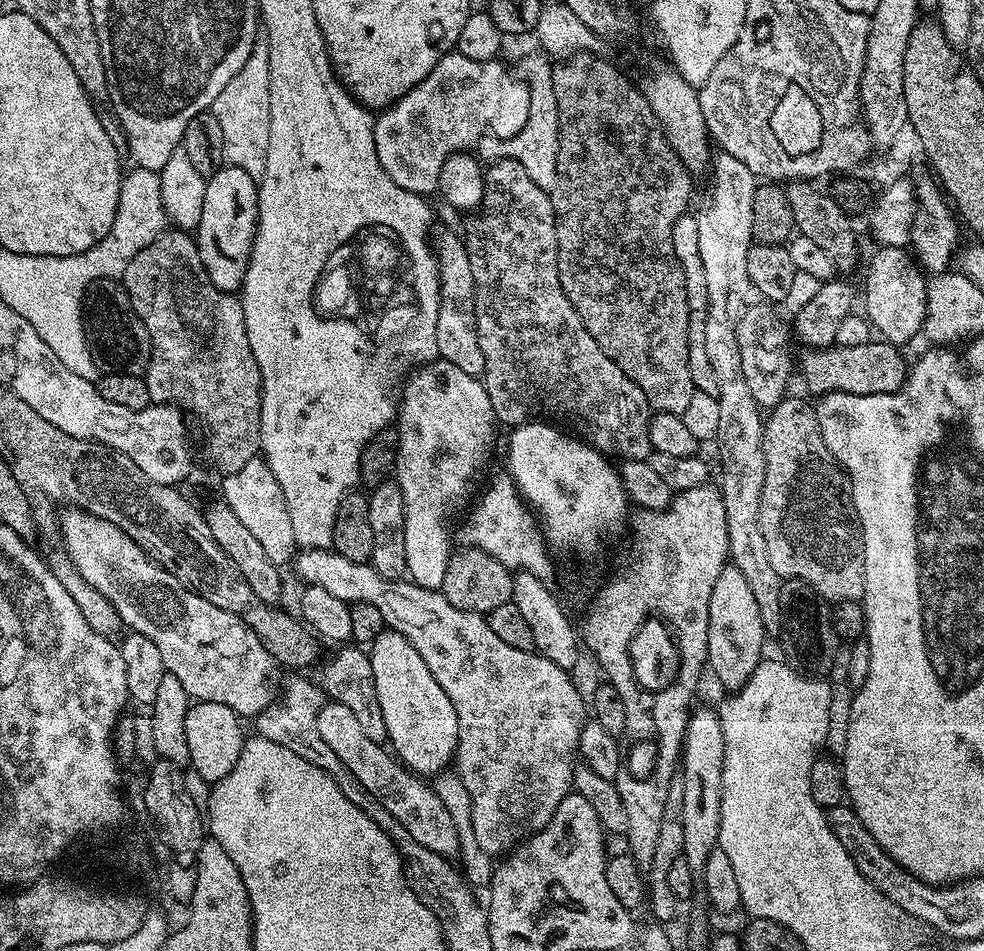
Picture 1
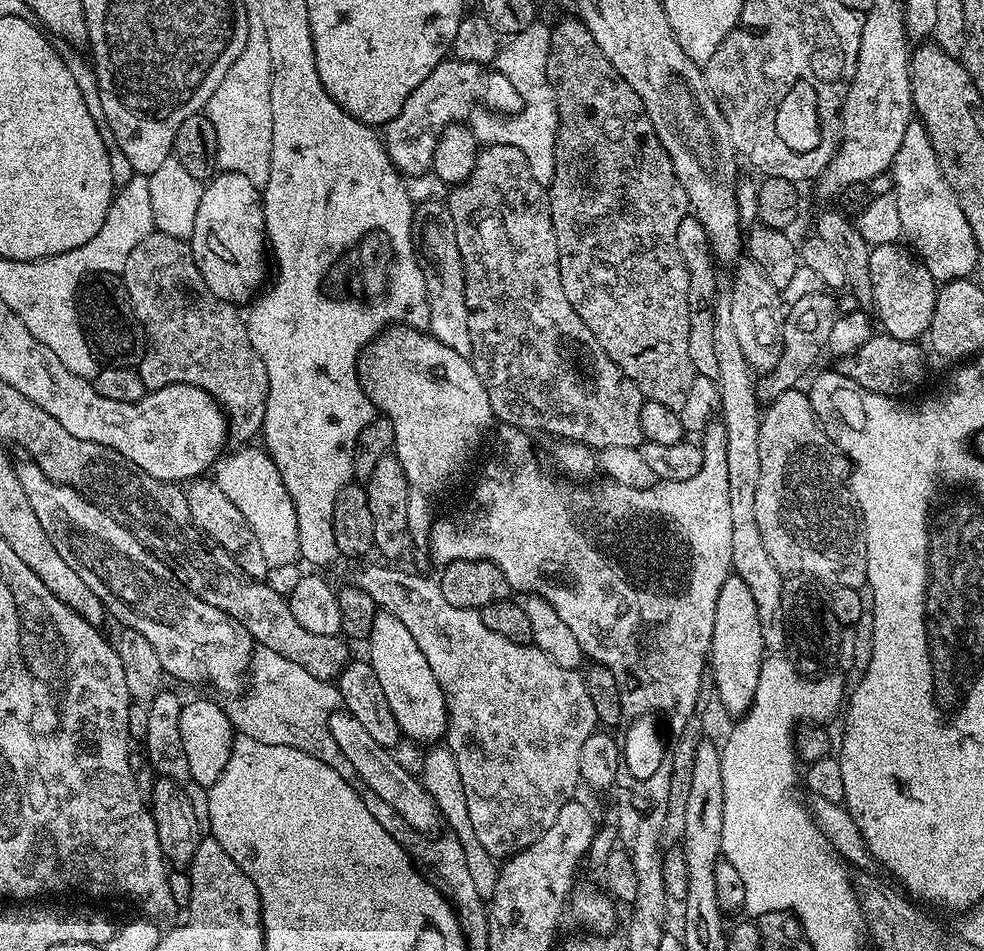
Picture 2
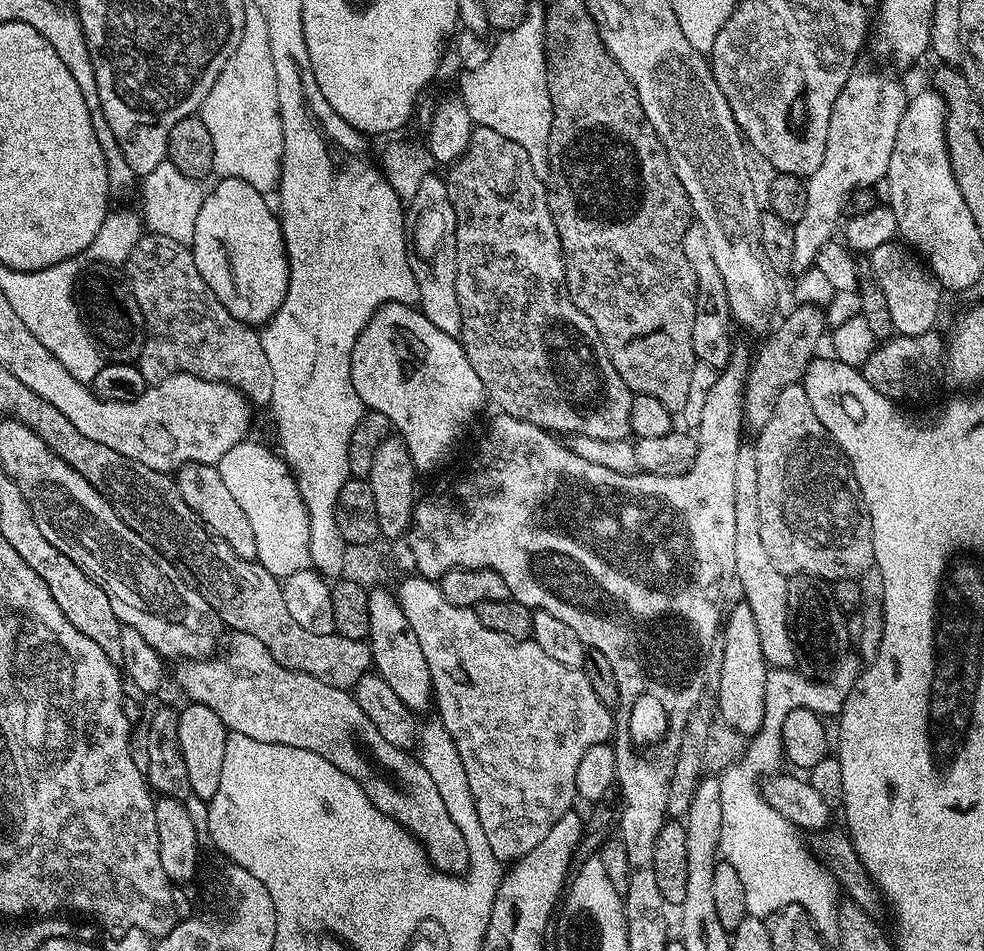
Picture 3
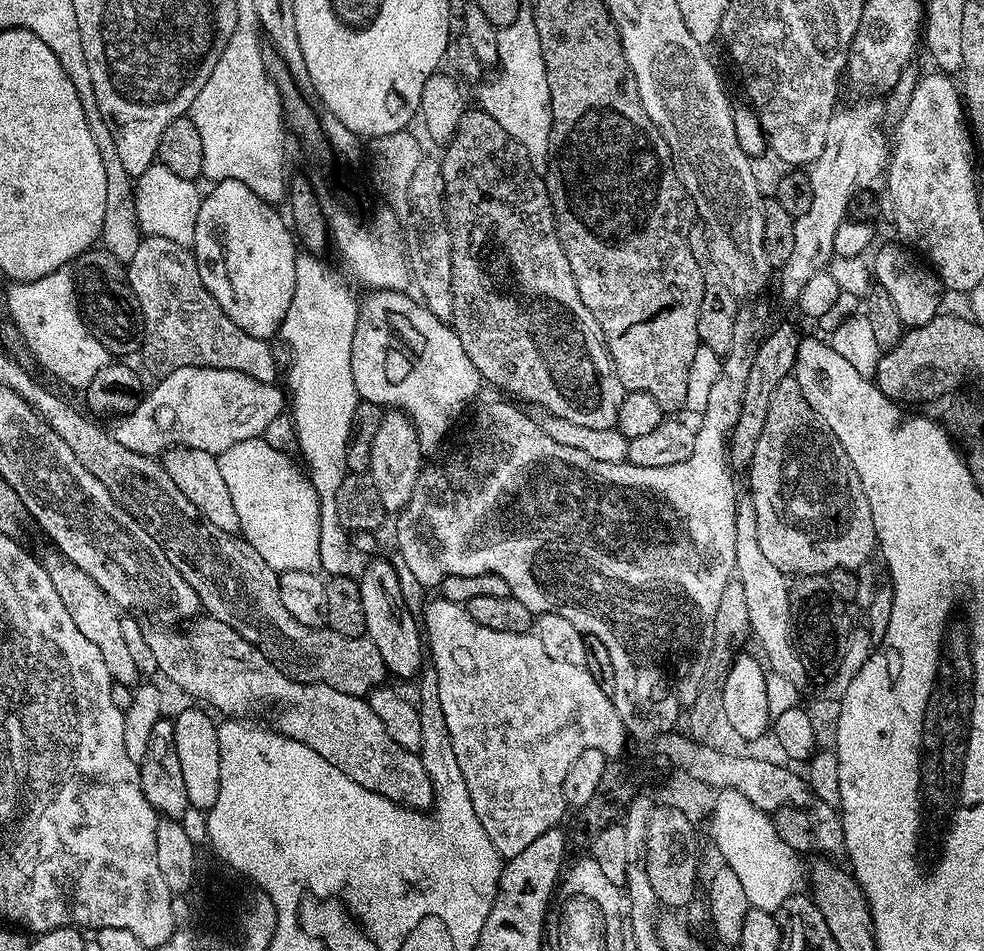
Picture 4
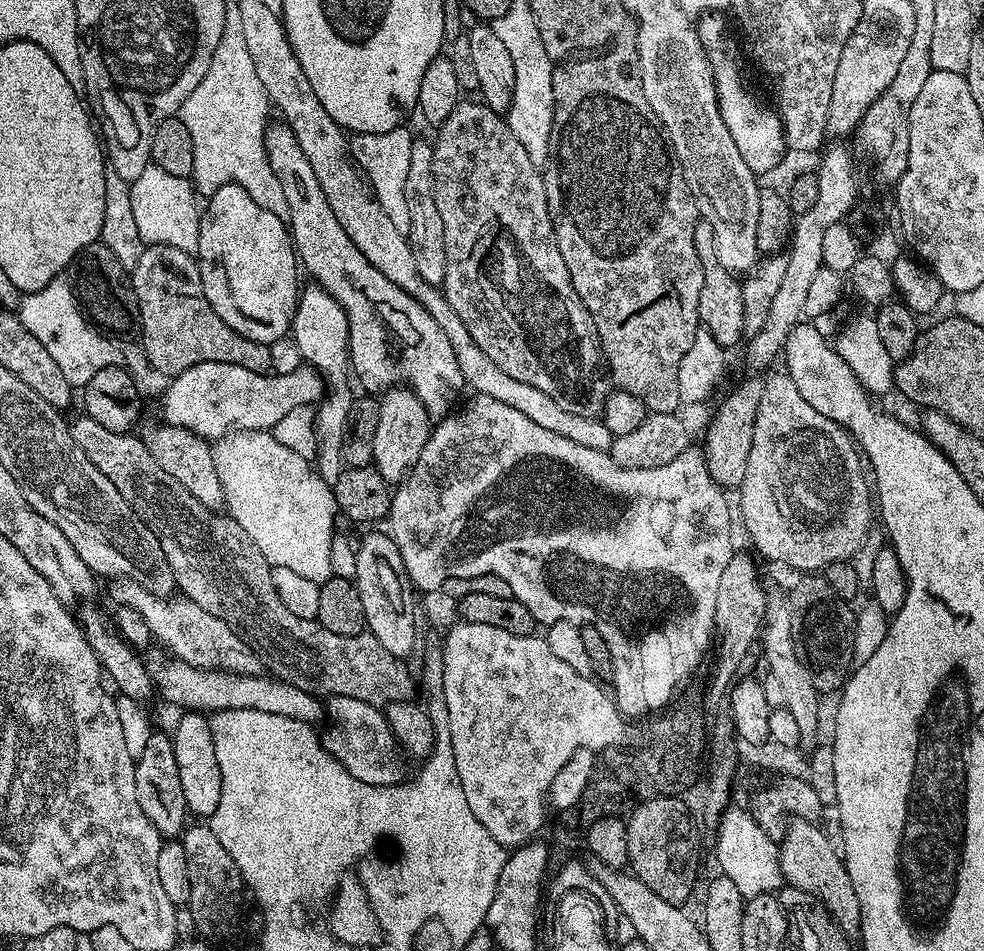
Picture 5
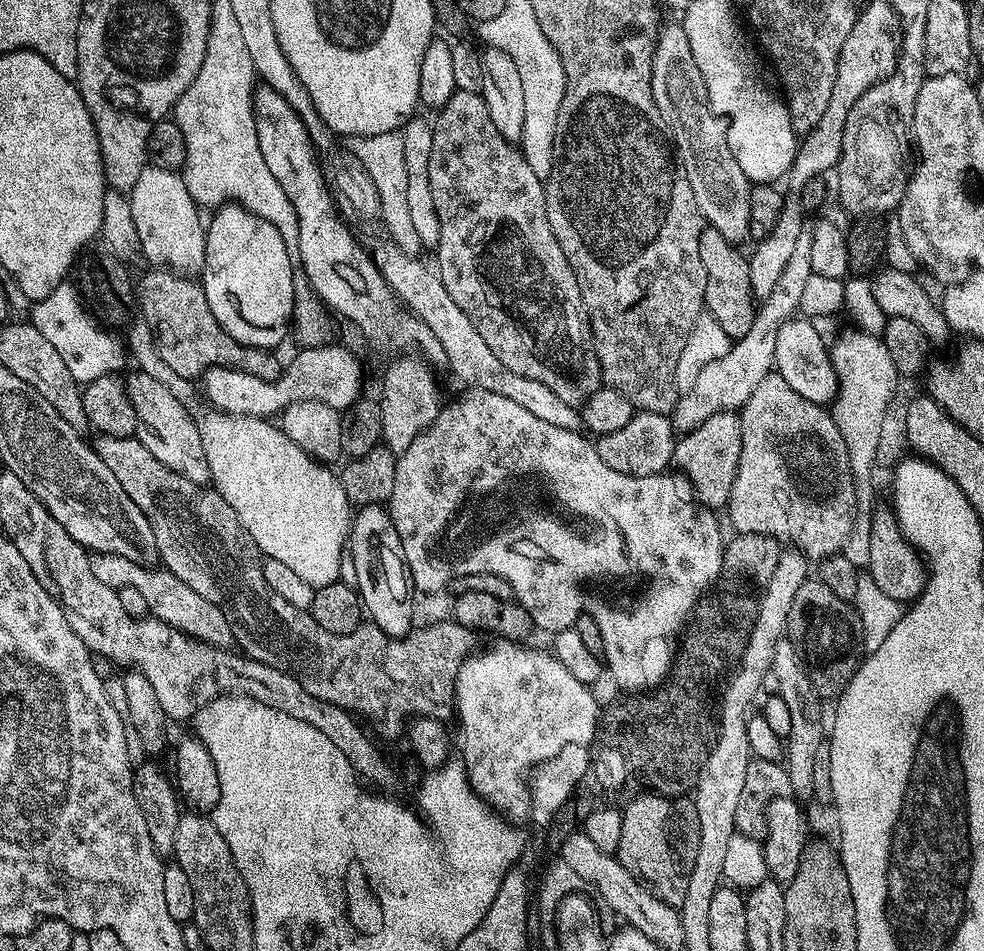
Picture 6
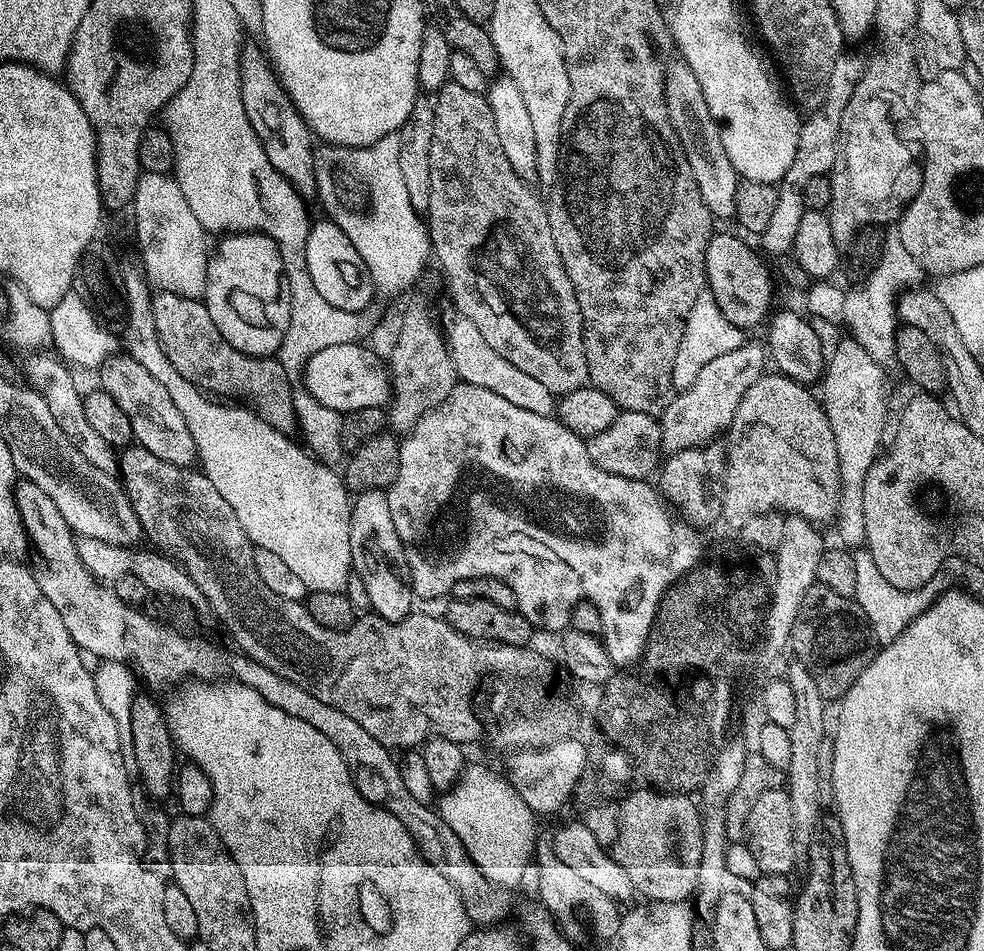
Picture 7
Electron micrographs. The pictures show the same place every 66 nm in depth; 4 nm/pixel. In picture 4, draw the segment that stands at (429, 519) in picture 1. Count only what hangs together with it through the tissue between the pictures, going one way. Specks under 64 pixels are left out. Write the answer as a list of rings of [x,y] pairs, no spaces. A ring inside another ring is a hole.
[[[372,290],[367,293],[368,297],[359,301],[360,309],[358,310],[358,320],[354,326],[354,342],[352,343],[352,357],[350,358],[350,374],[354,374],[354,386],[356,394],[360,400],[365,400],[371,404],[379,404],[385,410],[395,410],[406,413],[414,422],[418,442],[421,449],[436,448],[444,440],[444,435],[452,428],[452,423],[459,418],[464,412],[464,407],[475,398],[480,392],[482,377],[480,371],[470,362],[466,350],[462,350],[462,342],[458,338],[455,327],[449,321],[434,318],[430,310],[415,295],[407,296],[409,293],[404,290]]]

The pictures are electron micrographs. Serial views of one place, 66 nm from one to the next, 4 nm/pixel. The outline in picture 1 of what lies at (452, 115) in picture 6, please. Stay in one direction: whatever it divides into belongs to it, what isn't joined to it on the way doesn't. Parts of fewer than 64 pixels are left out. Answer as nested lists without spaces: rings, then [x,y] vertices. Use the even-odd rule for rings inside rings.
[[[496,158],[492,165],[487,165],[484,173],[485,192],[478,211],[473,215],[473,220],[468,224],[468,233],[463,233],[464,248],[470,254],[470,270],[474,274],[474,306],[476,307],[476,329],[478,330],[478,346],[482,350],[484,359],[484,374],[482,383],[486,394],[490,398],[490,406],[494,406],[494,414],[501,425],[515,426],[533,418],[547,418],[565,429],[571,430],[585,444],[591,444],[593,448],[603,452],[609,458],[626,460],[648,460],[652,451],[652,435],[650,434],[650,422],[652,412],[648,407],[646,394],[636,383],[621,370],[617,364],[606,354],[602,354],[602,346],[590,338],[590,330],[582,326],[582,318],[578,318],[578,310],[570,306],[570,298],[566,298],[566,290],[562,290],[562,282],[558,278],[558,234],[556,233],[556,215],[552,205],[551,195],[538,182],[530,179],[522,162]]]

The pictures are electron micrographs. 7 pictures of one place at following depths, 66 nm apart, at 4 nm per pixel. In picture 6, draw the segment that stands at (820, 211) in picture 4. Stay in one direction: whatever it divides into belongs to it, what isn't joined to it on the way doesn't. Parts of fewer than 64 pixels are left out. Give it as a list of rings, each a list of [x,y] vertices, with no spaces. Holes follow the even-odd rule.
[[[806,234],[798,238],[798,246],[794,246],[794,254],[790,257],[784,273],[779,276],[770,298],[766,298],[759,305],[747,334],[741,340],[735,341],[732,349],[722,354],[722,358],[714,358],[714,362],[710,362],[710,366],[706,366],[702,374],[698,374],[698,382],[677,399],[676,406],[670,413],[672,426],[677,433],[693,432],[702,421],[714,414],[733,412],[744,407],[750,394],[754,394],[754,389],[758,387],[758,382],[762,382],[762,378],[766,378],[773,371],[778,330],[800,312],[802,289],[811,277],[810,235]]]

